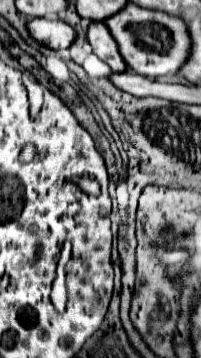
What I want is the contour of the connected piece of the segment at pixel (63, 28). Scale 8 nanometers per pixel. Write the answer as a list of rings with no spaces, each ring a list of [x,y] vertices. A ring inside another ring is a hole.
[[[30,19],[28,29],[48,49],[68,49],[76,39],[76,31],[60,19]]]

